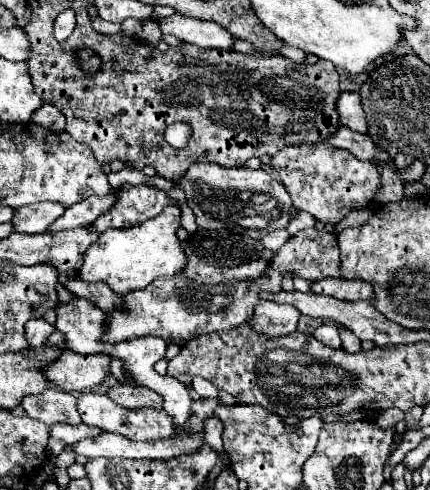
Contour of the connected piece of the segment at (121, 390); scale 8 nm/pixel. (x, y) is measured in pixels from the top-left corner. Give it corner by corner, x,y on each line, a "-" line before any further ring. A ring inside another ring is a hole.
114,385
108,391
108,397
122,405
124,409
142,409
150,407
154,411
162,411
162,397
146,387
130,387
130,385

